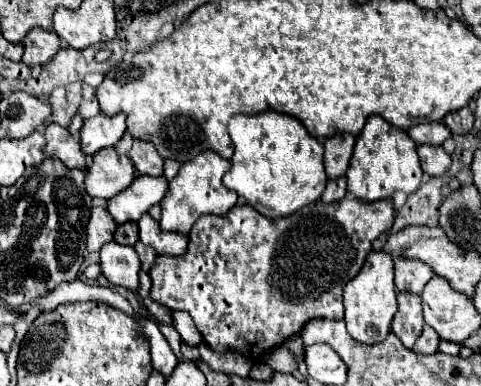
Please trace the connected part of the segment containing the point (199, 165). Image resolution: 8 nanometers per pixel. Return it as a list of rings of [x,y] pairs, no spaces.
[[[200,152],[194,160],[186,162],[180,168],[178,176],[170,180],[168,194],[160,202],[160,206],[162,206],[160,230],[162,232],[188,234],[192,230],[192,224],[196,224],[196,220],[202,214],[224,216],[228,210],[232,210],[236,206],[238,194],[226,190],[224,184],[222,184],[222,178],[228,172],[228,168],[230,168],[230,162],[220,158],[216,152]]]

